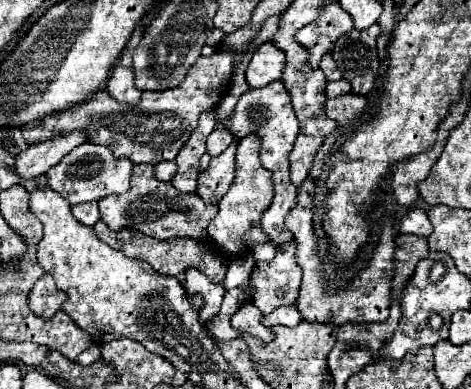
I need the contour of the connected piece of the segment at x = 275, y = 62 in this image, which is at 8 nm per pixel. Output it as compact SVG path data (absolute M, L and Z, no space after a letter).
M265 42L251 56L251 62L249 62L247 72L245 72L247 74L247 84L251 88L267 86L267 84L271 84L271 82L275 82L275 80L281 78L283 66L285 66L285 54L283 54L283 50L279 50L271 42Z

